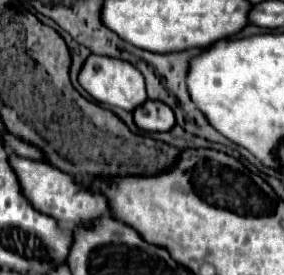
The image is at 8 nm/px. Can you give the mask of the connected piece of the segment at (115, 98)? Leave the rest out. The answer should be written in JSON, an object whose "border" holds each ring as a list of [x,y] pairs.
{"border":[[[89,55],[89,59],[85,61],[85,65],[79,73],[79,83],[97,103],[107,103],[113,107],[121,107],[125,111],[133,111],[135,107],[139,107],[141,103],[147,101],[143,75],[131,63],[121,61],[121,59]]]}

